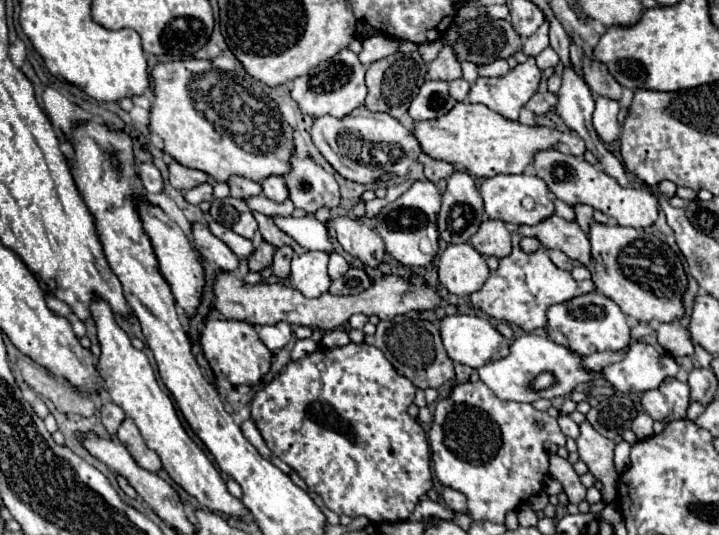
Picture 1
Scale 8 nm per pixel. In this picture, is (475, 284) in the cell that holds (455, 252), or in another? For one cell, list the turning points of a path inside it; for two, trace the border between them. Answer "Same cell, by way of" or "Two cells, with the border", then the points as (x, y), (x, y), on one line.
Same cell, by way of (469, 268)

